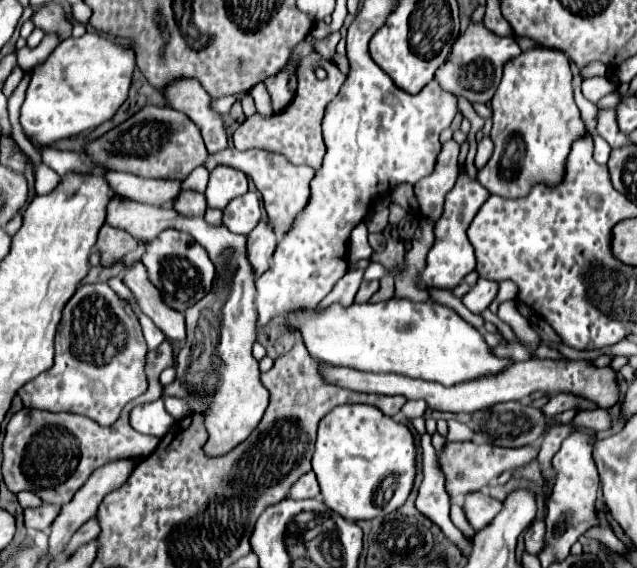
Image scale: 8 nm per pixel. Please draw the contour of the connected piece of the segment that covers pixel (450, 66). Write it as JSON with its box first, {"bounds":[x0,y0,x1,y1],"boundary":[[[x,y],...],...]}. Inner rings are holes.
{"bounds":[434,19,522,103],"boundary":[[[470,19],[468,27],[458,35],[446,63],[436,71],[434,79],[440,83],[442,89],[456,97],[464,97],[470,103],[488,103],[502,79],[502,65],[518,53],[522,53],[522,49],[516,39],[500,37],[486,29],[484,23],[474,23]]]}

